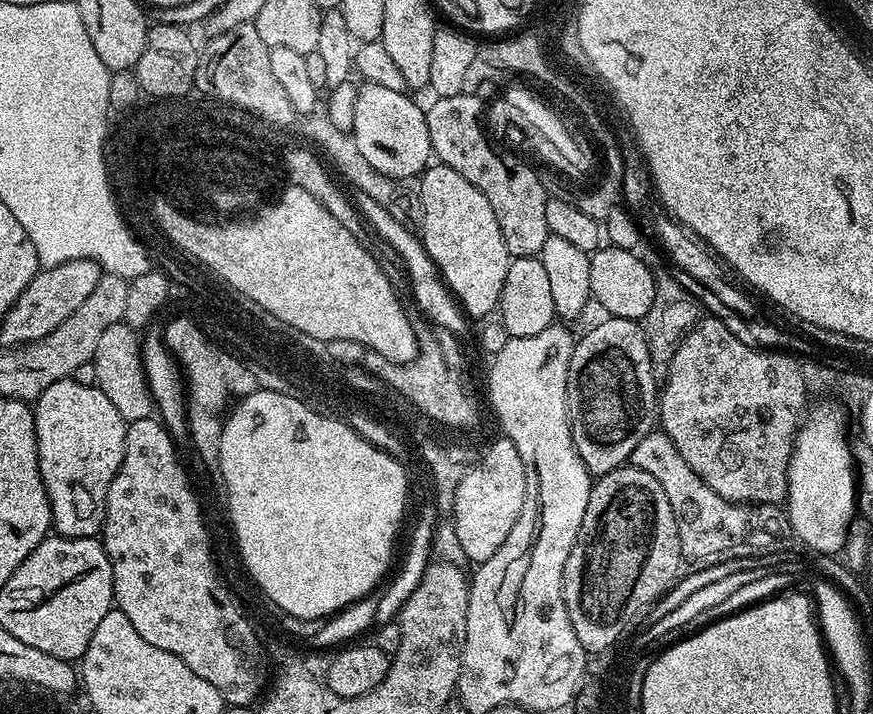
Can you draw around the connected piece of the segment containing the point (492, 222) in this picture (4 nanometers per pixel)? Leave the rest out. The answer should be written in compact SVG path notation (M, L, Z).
M439 162L424 169L418 191L422 198L422 226L418 232L424 248L468 316L491 317L500 302L510 257L490 202L458 170Z

